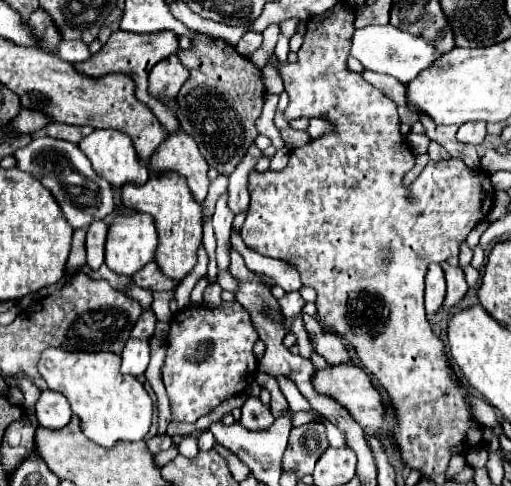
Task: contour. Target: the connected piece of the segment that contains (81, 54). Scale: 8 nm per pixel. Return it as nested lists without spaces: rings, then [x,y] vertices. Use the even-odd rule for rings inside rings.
[[[61,41],[57,55],[69,63],[73,61],[85,61],[91,57],[89,53],[89,45],[85,45],[83,41]]]

